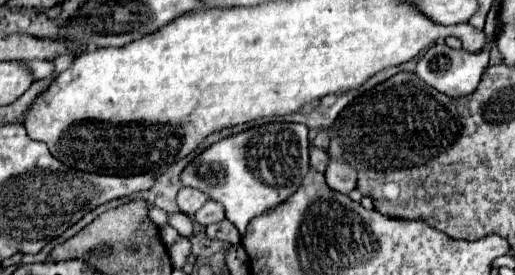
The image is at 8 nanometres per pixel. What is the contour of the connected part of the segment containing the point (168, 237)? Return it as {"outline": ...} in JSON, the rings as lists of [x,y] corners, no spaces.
{"outline":[[[162,224],[162,226],[160,226],[160,238],[164,238],[164,246],[172,248],[172,244],[180,238],[180,234],[178,234],[178,230],[174,230],[170,224]]]}

